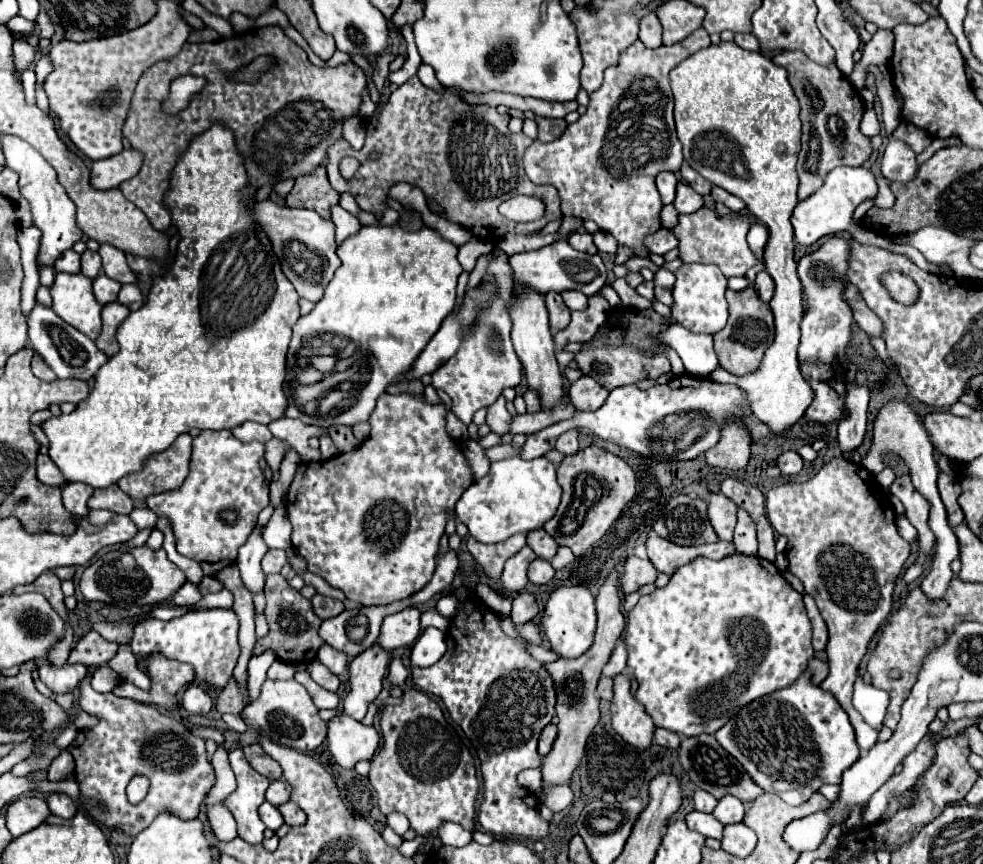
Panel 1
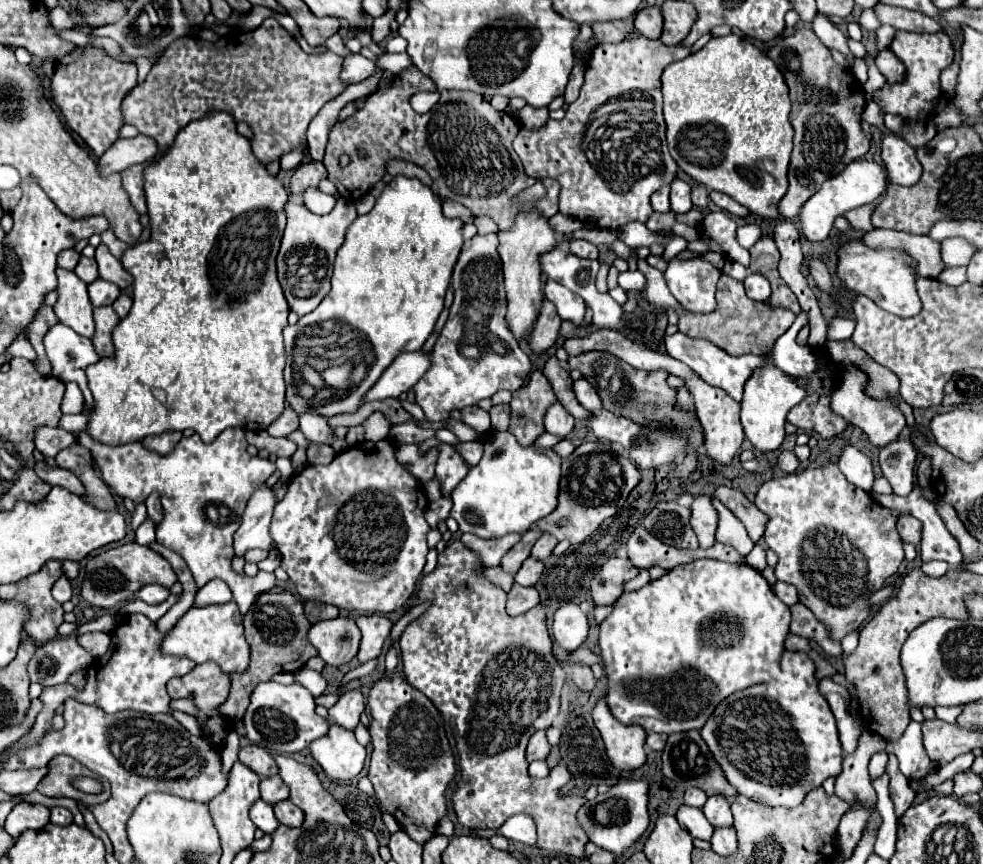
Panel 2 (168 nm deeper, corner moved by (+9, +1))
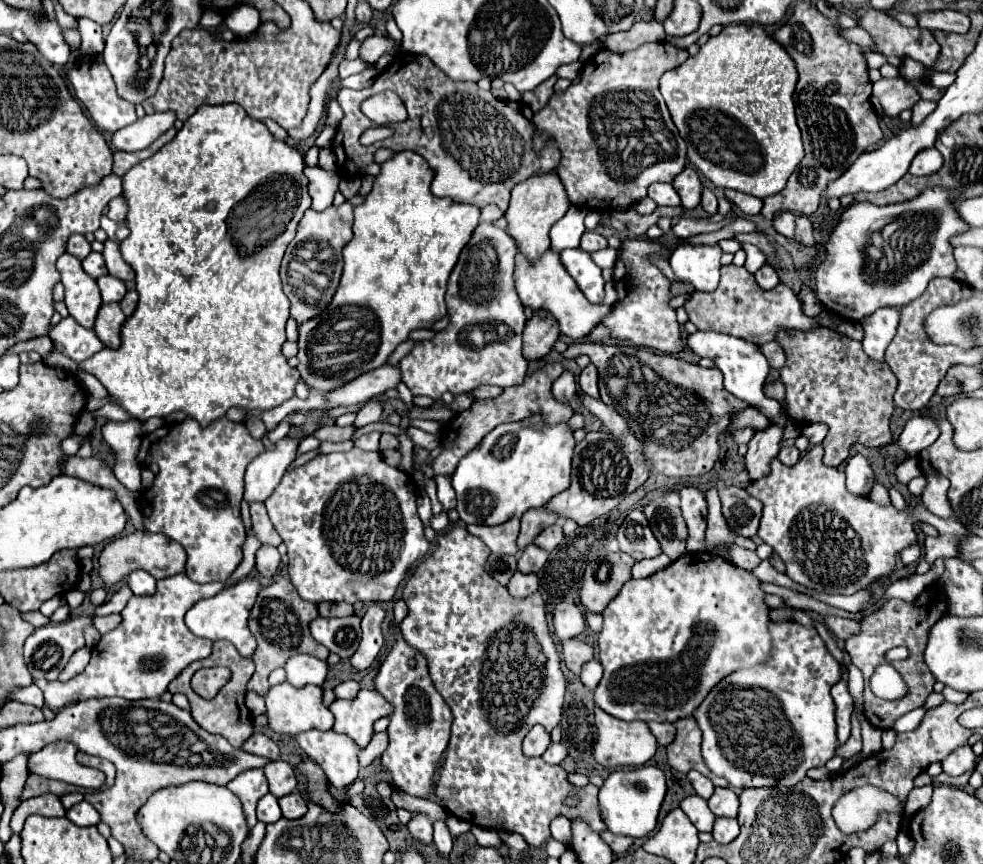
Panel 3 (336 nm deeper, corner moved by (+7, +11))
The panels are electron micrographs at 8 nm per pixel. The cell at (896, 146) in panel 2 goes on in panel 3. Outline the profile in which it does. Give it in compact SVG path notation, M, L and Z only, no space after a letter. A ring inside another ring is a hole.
M932 147L932 149L922 149L916 153L916 157L910 163L910 173L912 175L930 175L936 173L942 167L942 155Z

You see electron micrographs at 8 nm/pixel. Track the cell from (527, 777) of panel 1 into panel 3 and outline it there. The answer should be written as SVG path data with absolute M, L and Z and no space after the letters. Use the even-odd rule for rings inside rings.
M552 743L552 745L546 749L546 753L542 755L542 759L548 761L548 763L552 763L552 765L562 763L564 757L566 757L566 747L564 747L562 743Z

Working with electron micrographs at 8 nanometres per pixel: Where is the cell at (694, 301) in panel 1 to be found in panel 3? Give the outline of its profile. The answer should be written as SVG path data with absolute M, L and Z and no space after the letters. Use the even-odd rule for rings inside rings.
M678 245L670 255L670 267L680 283L710 293L720 281L720 257L718 245Z

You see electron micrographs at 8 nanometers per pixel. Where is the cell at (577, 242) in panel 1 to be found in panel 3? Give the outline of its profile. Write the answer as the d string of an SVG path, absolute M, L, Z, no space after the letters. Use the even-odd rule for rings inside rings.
M586 231L584 235L582 235L582 243L580 243L580 249L584 249L584 251L588 251L588 253L596 253L596 251L600 251L600 249L606 249L606 239L600 235L600 233L596 233L596 231Z

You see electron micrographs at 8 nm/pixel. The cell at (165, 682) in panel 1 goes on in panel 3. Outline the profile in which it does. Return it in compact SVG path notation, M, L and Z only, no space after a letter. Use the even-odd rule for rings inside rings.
M182 572L160 579L156 593L150 597L134 595L120 613L122 623L114 631L102 635L98 645L92 649L90 663L82 673L78 673L70 681L36 681L36 685L44 693L44 707L56 711L82 699L102 699L114 695L132 701L160 699L168 683L186 665L212 653L212 641L188 633L188 627L184 625L184 615L196 601L212 597L222 589L222 582L195 583Z

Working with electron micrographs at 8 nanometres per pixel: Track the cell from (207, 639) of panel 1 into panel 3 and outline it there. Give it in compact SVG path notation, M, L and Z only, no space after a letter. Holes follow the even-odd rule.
M242 579L242 581L222 589L218 595L198 601L186 613L186 627L196 637L204 637L204 639L210 639L210 641L226 639L238 649L238 653L242 657L252 657L252 653L256 649L256 639L252 637L252 633L248 629L248 617L250 617L250 609L254 605L256 595L260 593L260 589L262 589L262 585L256 579Z

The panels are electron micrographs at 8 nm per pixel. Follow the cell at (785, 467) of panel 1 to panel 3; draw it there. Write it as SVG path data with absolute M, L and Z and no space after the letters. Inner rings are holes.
M792 445L792 447L782 447L780 453L778 453L778 459L784 463L784 465L796 465L798 459L800 459L800 451Z

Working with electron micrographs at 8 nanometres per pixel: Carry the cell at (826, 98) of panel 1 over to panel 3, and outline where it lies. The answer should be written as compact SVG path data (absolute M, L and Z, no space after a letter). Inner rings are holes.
M810 1L796 3L790 19L772 37L786 49L798 69L794 103L806 155L790 175L786 187L778 195L764 199L764 219L772 219L780 211L794 211L800 215L814 213L826 183L840 177L860 153L882 139L878 113L870 103L872 83L868 79L868 65L862 57L862 53L870 49L862 49L840 37L838 27Z

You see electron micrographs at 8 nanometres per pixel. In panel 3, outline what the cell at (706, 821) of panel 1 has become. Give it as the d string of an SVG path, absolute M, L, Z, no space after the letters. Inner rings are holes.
M698 795L686 797L680 803L680 809L688 815L688 819L694 823L694 827L698 831L712 831L716 815L708 809L708 803L702 797L698 797Z

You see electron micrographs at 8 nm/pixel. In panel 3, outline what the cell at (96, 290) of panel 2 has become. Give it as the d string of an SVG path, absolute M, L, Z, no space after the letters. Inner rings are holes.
M112 275L98 277L96 281L98 281L98 287L100 287L104 303L116 303L126 295L126 285L120 279L112 277Z

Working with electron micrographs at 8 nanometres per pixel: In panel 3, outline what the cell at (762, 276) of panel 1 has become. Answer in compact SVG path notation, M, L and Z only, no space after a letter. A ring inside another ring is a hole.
M762 265L758 271L756 271L756 283L762 287L762 289L772 289L772 287L776 287L778 283L780 283L780 277L778 277L778 273L776 273L776 269L772 267L772 265Z

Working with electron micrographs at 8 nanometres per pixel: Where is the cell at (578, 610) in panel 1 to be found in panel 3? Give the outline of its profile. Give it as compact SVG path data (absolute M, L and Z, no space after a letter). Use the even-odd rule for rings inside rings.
M558 603L554 609L554 633L556 637L572 639L586 631L586 617L574 603Z

